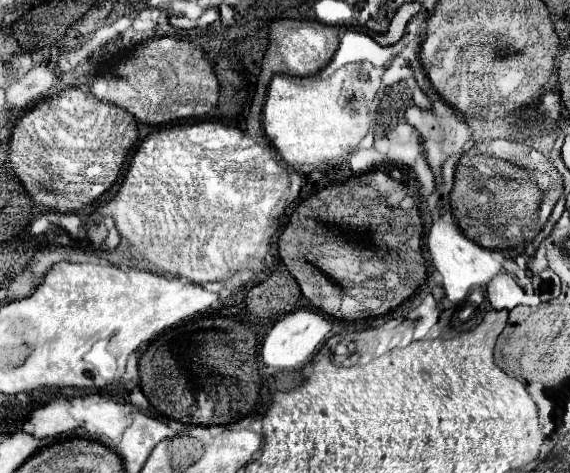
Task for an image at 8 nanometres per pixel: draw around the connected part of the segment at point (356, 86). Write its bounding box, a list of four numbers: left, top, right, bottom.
[263,29,401,167]

